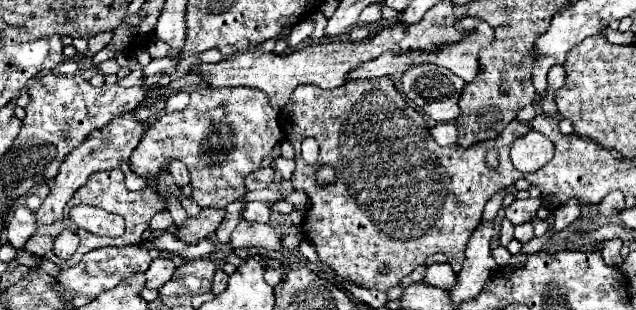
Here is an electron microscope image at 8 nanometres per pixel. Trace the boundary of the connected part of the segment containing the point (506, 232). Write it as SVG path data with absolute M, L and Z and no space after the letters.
M504 218L502 226L500 226L500 244L508 246L512 238L514 238L514 224L508 218Z

